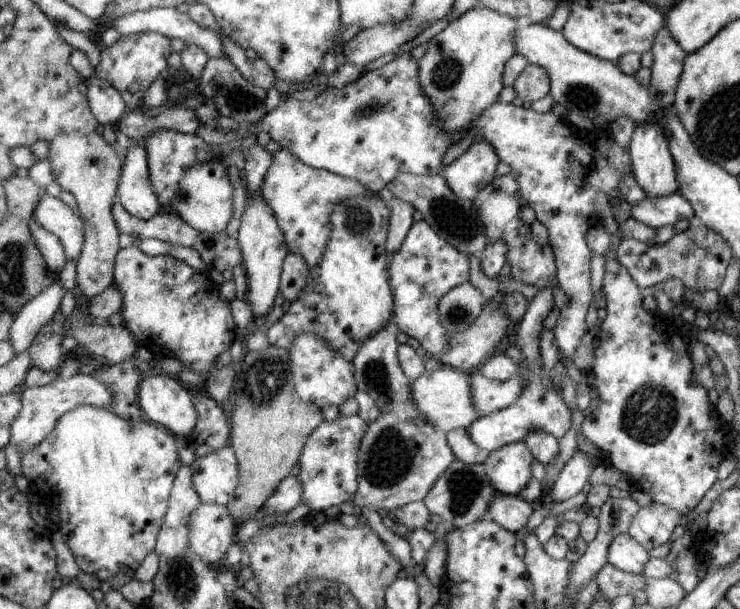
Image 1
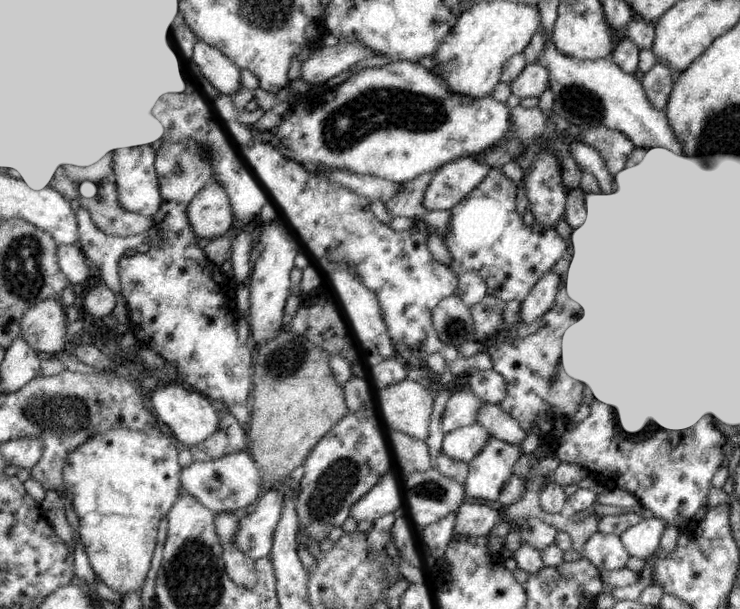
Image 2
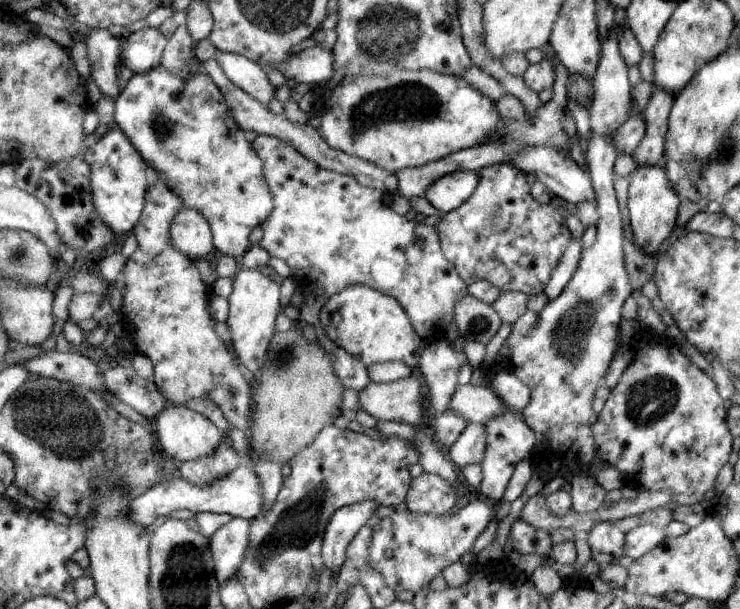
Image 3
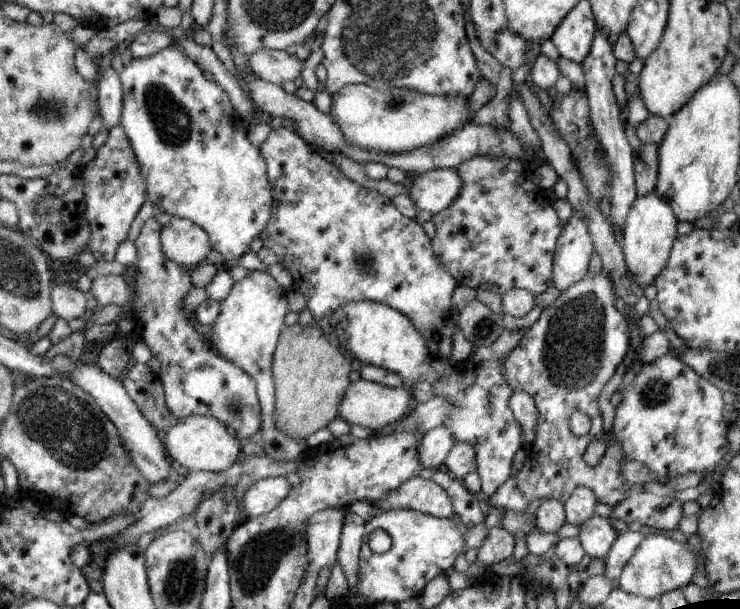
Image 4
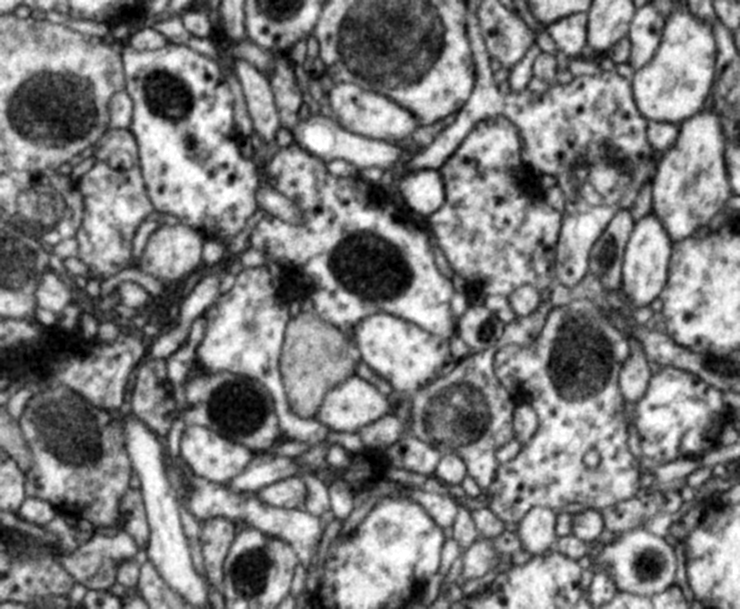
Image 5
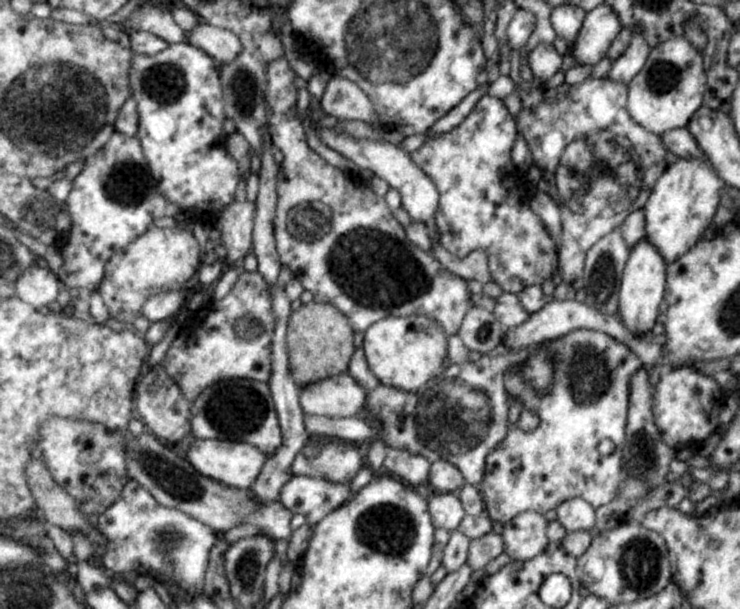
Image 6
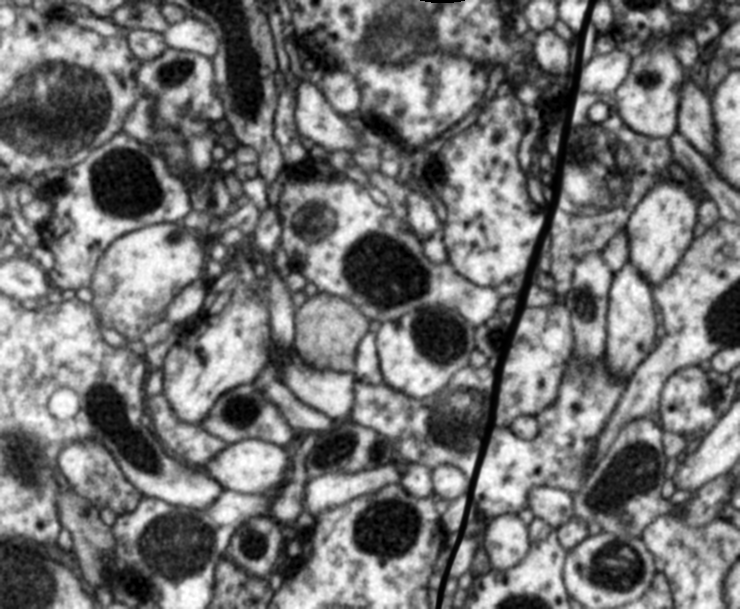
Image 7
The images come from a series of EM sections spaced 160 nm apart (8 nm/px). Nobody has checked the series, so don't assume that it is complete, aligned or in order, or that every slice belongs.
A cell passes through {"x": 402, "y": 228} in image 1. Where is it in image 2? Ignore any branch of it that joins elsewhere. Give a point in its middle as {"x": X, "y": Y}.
{"x": 407, "y": 203}

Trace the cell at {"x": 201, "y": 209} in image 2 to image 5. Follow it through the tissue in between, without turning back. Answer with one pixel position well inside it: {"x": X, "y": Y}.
{"x": 174, "y": 252}

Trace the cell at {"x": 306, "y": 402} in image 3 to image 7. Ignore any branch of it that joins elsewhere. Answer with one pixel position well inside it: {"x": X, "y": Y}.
{"x": 328, "y": 328}

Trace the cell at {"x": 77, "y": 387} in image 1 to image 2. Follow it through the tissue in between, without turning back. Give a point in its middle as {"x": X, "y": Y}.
{"x": 24, "y": 452}

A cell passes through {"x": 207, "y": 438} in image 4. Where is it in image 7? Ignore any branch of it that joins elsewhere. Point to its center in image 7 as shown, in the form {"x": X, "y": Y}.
{"x": 248, "y": 467}

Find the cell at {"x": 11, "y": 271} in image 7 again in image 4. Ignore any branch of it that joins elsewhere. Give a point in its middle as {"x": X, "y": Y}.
{"x": 69, "y": 302}

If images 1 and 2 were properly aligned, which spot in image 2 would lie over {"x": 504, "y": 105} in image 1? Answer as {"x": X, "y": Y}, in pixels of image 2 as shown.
{"x": 499, "y": 107}

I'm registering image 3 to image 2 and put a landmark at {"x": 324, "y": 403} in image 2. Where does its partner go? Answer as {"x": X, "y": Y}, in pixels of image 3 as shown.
{"x": 311, "y": 409}

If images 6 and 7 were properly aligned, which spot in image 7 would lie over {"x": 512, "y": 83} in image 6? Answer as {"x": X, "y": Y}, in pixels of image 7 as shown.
{"x": 523, "y": 85}

